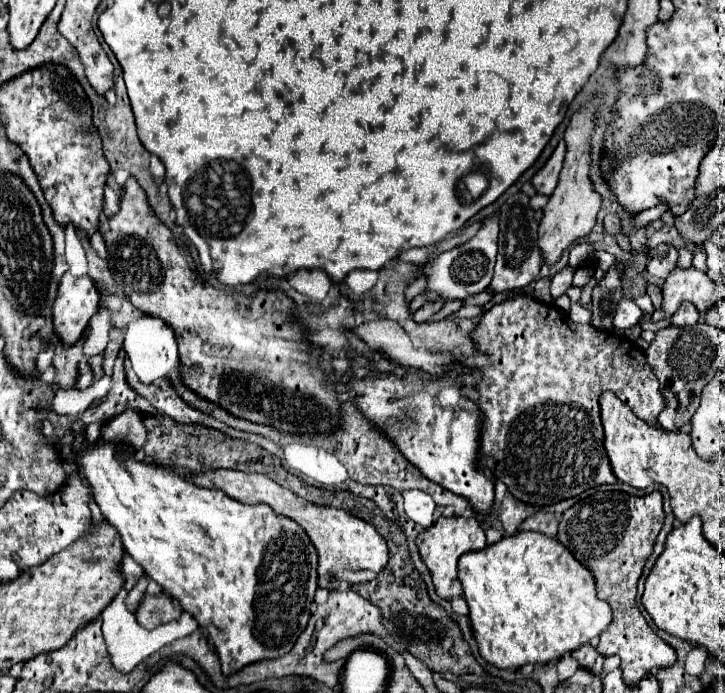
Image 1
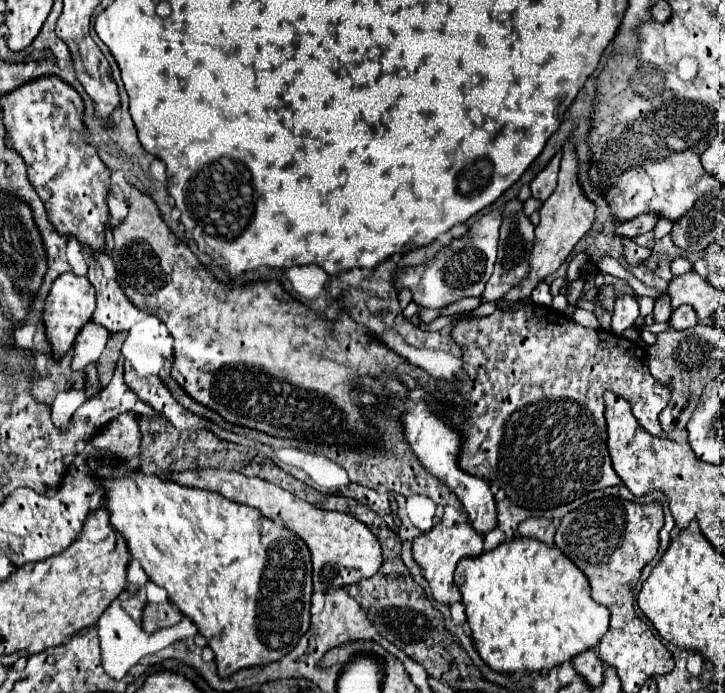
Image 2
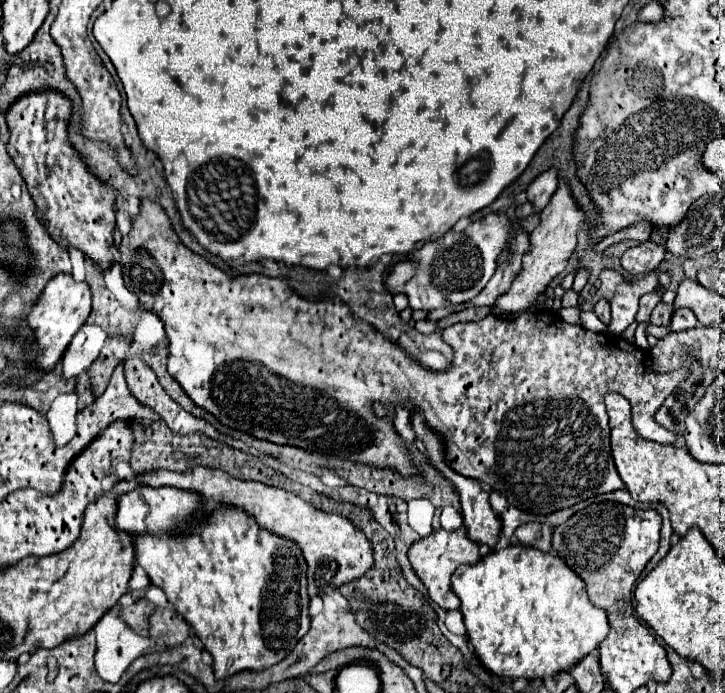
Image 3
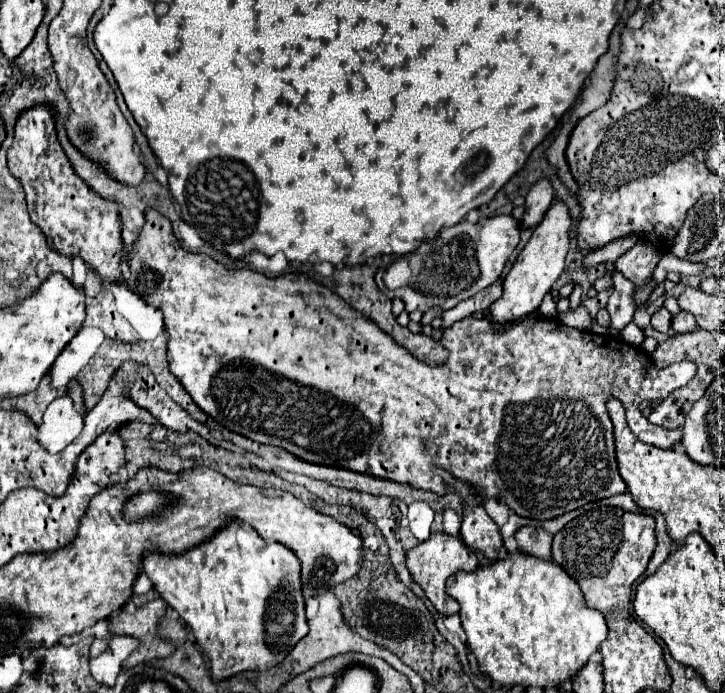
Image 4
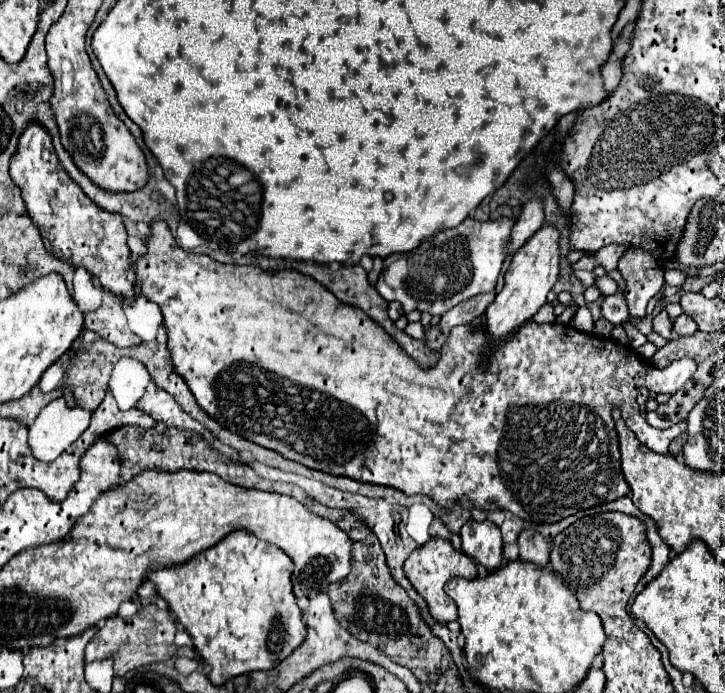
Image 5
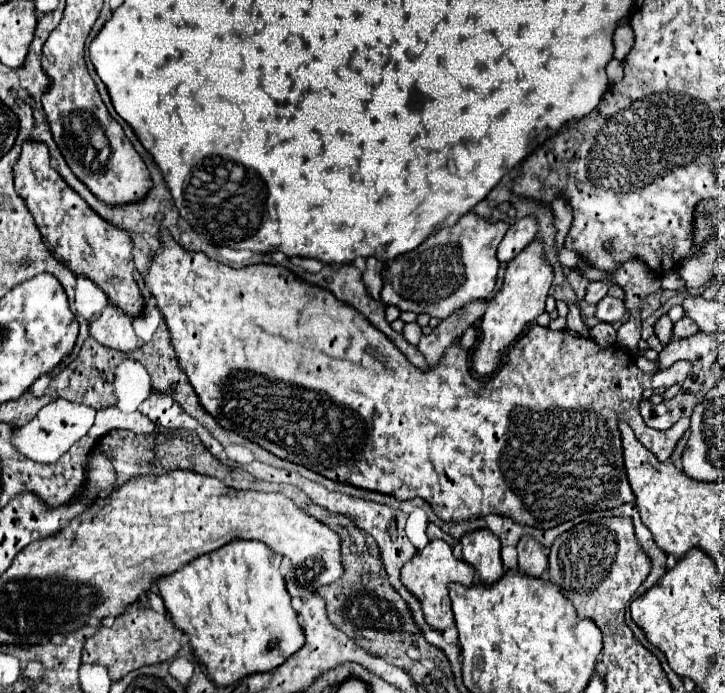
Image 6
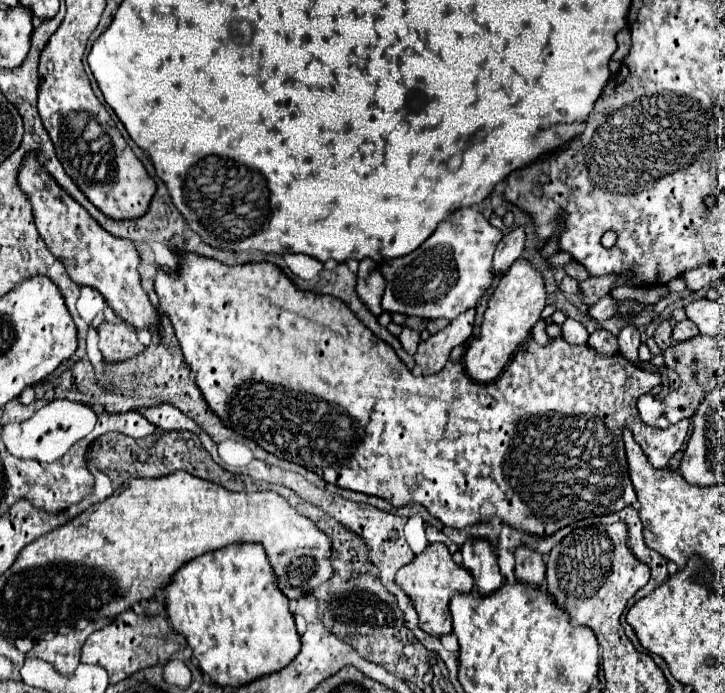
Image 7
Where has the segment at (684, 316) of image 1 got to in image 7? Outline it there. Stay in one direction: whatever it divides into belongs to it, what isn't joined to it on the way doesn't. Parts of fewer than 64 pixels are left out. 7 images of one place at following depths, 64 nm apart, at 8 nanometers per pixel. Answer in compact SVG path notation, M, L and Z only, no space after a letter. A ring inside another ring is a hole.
M682 320L682 322L678 322L676 326L674 326L674 334L672 334L672 338L676 340L676 342L682 342L682 340L688 340L688 338L694 338L694 336L698 336L698 326L692 322L692 320Z

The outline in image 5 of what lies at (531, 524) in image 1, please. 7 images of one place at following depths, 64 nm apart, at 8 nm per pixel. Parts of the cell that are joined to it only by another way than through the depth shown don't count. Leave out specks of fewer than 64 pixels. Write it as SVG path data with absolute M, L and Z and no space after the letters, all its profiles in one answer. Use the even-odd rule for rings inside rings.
M522 530L518 536L520 558L546 566L550 562L550 542L536 530Z

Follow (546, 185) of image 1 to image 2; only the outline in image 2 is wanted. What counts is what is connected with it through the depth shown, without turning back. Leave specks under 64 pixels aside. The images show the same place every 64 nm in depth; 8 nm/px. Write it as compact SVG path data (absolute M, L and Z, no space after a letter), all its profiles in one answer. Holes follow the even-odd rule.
M558 150L556 156L546 164L546 168L532 180L530 188L532 188L532 196L534 198L546 200L554 192L558 170L560 170L560 160L562 160L562 150Z

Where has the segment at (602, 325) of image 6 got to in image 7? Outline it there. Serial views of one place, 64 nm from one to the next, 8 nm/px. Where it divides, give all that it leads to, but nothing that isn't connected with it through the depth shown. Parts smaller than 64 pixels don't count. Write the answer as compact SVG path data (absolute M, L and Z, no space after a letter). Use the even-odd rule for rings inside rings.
M606 328L594 330L594 334L590 334L590 338L588 338L588 344L592 344L592 348L596 348L596 352L600 352L600 354L612 356L612 352L618 352L616 336Z

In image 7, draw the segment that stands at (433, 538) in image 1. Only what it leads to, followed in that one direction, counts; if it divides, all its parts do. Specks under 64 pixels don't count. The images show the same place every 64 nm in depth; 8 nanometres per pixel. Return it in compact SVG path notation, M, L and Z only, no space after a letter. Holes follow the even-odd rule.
M442 542L428 544L424 552L414 556L410 564L402 566L396 574L396 582L416 604L416 610L420 616L420 628L432 636L442 636L446 632L452 632L452 616L448 610L450 598L454 592L470 592L474 586L472 574L464 566L458 566L452 560L452 554Z

